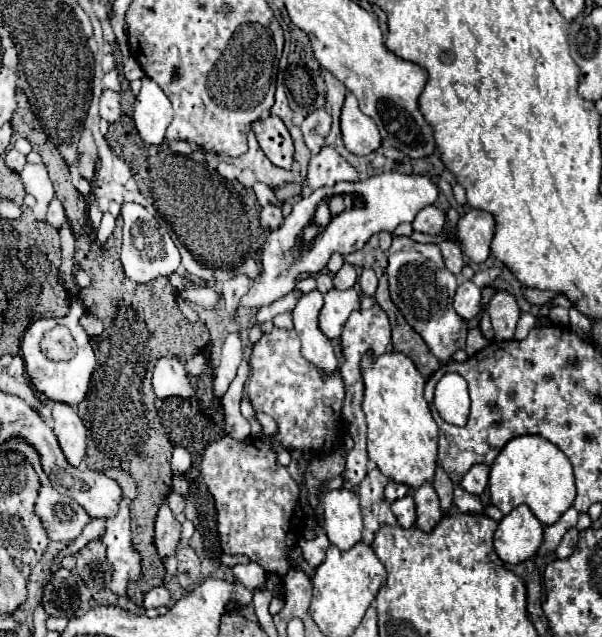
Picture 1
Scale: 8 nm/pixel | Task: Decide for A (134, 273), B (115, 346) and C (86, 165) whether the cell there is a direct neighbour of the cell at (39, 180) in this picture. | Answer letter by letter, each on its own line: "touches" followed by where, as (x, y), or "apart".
A: apart
B: touches (49, 178)
C: apart

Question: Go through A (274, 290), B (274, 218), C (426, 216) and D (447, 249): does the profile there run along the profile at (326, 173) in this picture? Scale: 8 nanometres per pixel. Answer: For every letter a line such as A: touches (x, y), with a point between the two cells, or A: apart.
A: touches (334, 184)
B: apart
C: apart
D: apart

